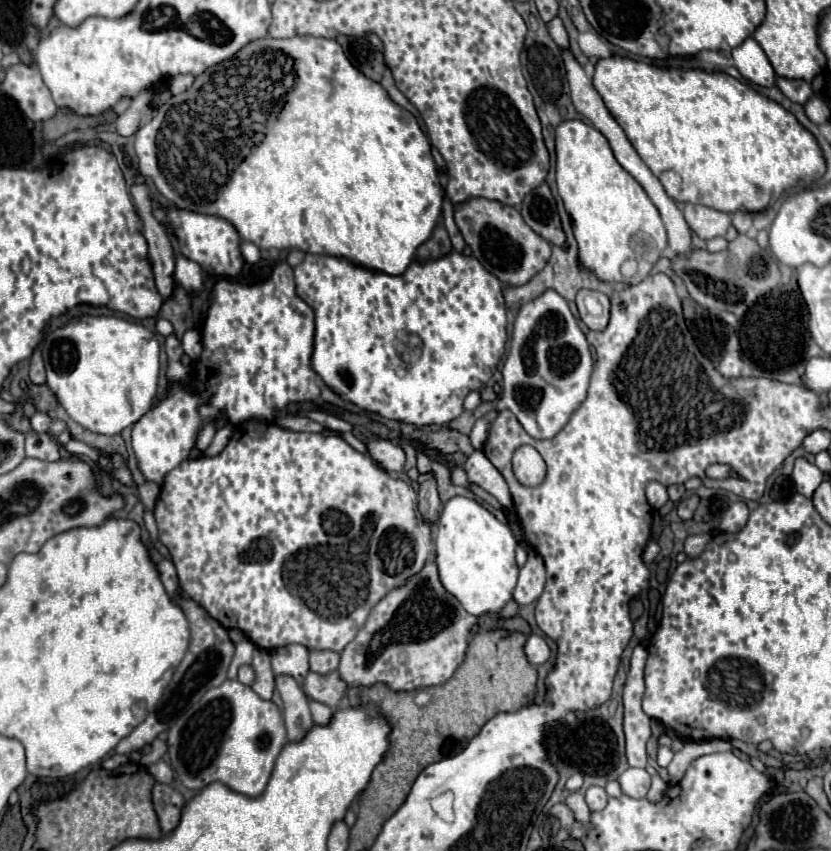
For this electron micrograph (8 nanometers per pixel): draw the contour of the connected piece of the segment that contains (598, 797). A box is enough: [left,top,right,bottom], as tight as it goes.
[586,787,606,811]

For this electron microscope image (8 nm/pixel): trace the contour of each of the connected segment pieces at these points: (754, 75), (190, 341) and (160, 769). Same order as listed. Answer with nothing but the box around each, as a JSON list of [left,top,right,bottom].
[[732,37,776,87],[182,329,202,363],[148,761,174,783]]

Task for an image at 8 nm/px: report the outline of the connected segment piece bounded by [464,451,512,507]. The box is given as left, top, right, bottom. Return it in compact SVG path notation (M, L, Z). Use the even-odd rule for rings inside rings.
M474 451L468 457L468 461L464 465L464 471L468 473L468 479L472 483L478 483L482 489L486 489L488 493L492 493L500 501L500 505L504 505L504 507L512 505L510 491L508 491L508 485L506 485L504 477L490 463L490 459L484 455L484 451Z

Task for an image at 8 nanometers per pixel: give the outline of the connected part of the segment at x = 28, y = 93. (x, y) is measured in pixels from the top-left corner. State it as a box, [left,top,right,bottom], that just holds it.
[2,59,56,121]

